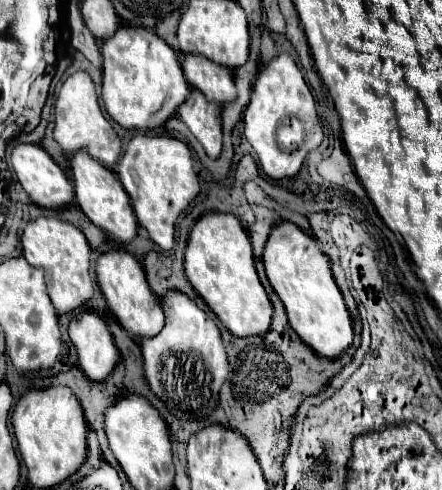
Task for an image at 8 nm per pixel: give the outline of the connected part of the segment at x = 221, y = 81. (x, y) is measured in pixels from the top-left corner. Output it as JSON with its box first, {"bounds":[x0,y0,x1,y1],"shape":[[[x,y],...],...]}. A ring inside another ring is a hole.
{"bounds":[177,53,237,105],"shape":[[[177,53],[185,79],[199,89],[209,101],[215,101],[219,105],[233,101],[237,97],[235,85],[233,85],[233,71],[229,67],[223,67],[219,63],[209,61],[203,55],[197,53]]]}

